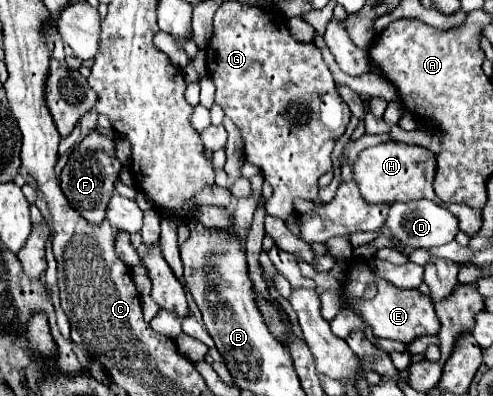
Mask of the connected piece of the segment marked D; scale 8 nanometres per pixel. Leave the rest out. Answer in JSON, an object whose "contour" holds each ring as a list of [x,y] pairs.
{"contour":[[[415,200],[415,202],[395,202],[391,204],[389,218],[385,224],[393,238],[403,246],[403,248],[435,248],[451,242],[455,234],[459,232],[457,218],[443,206],[437,206],[431,200]]]}

